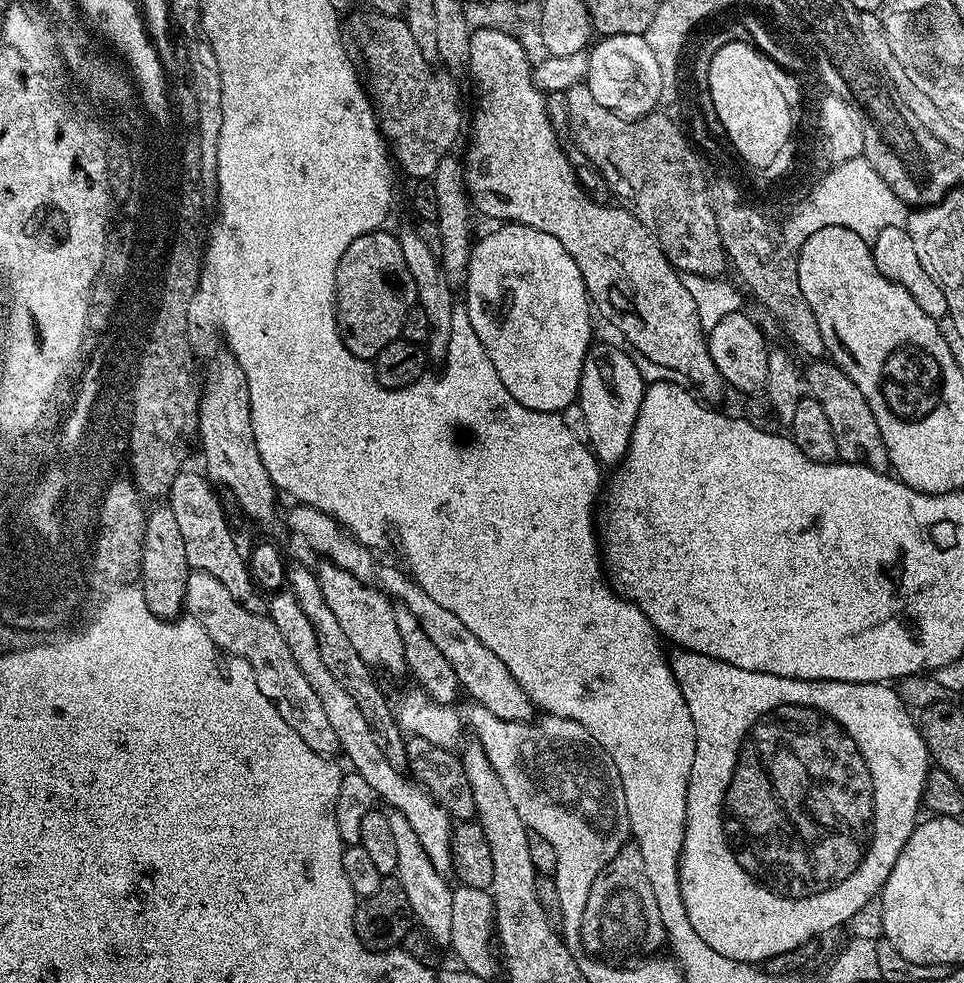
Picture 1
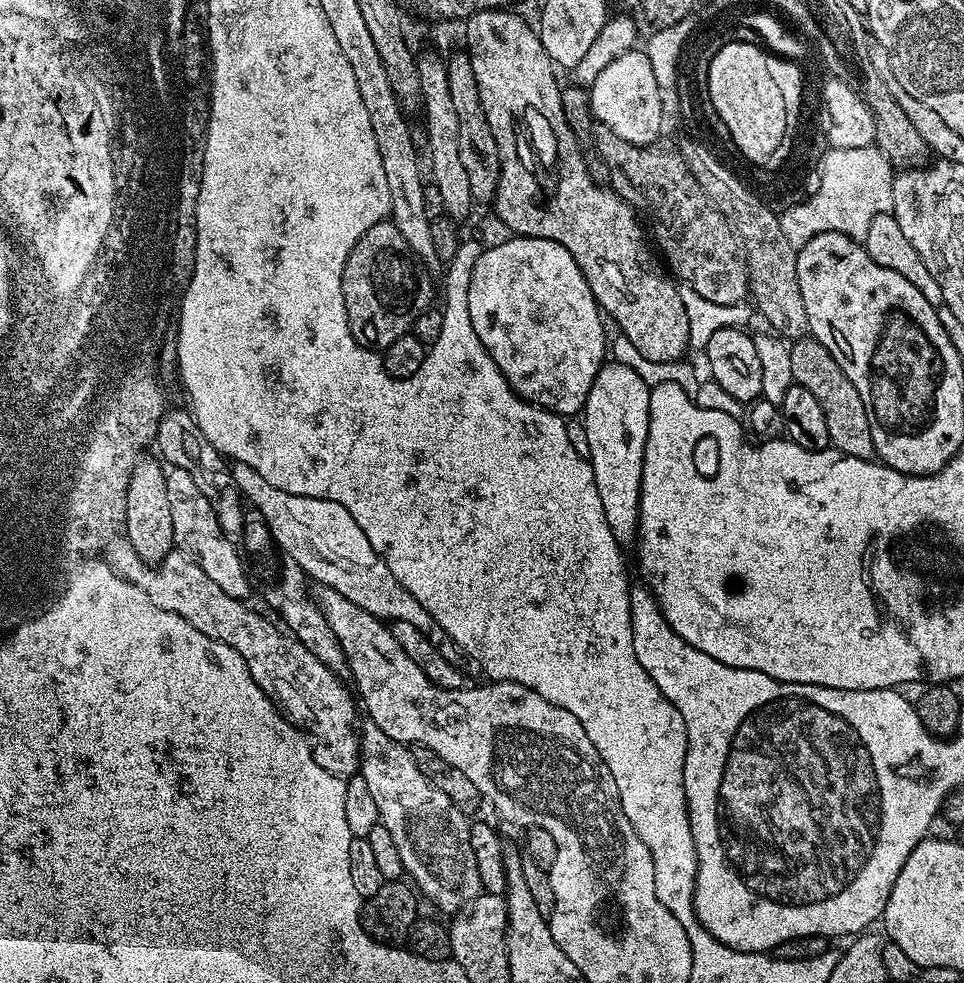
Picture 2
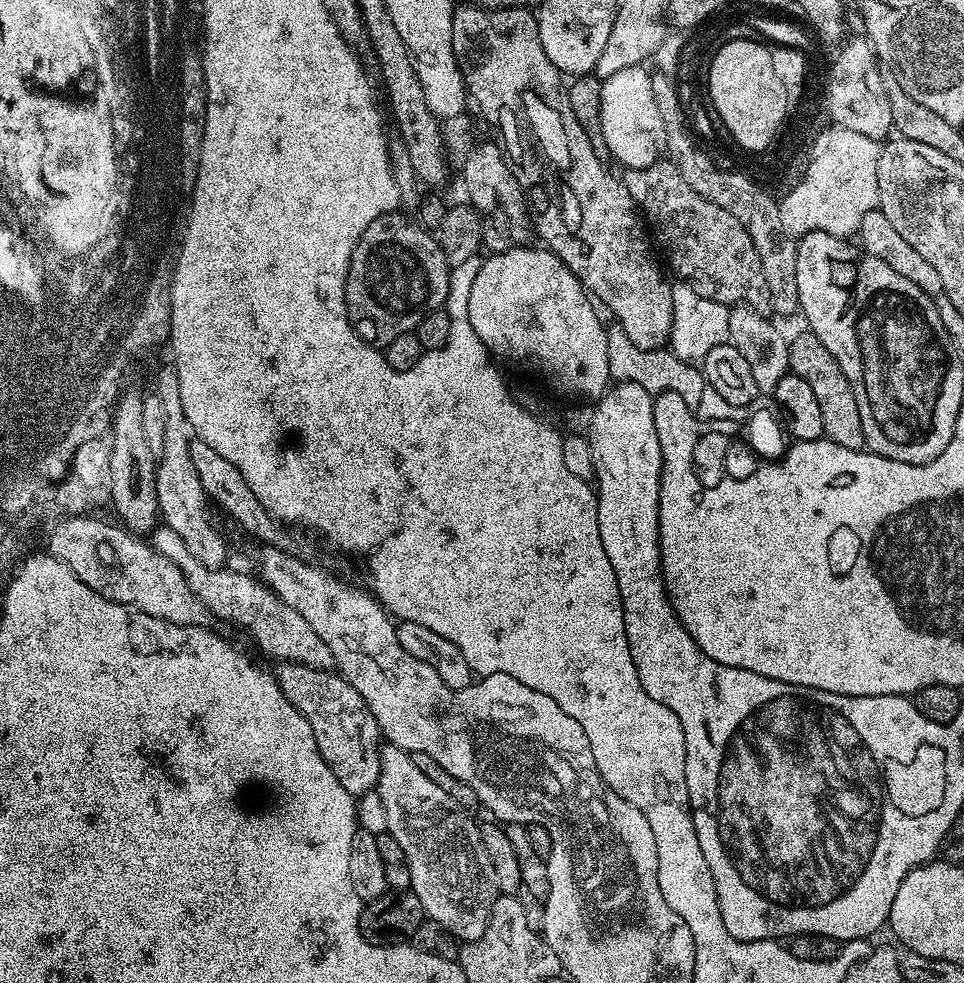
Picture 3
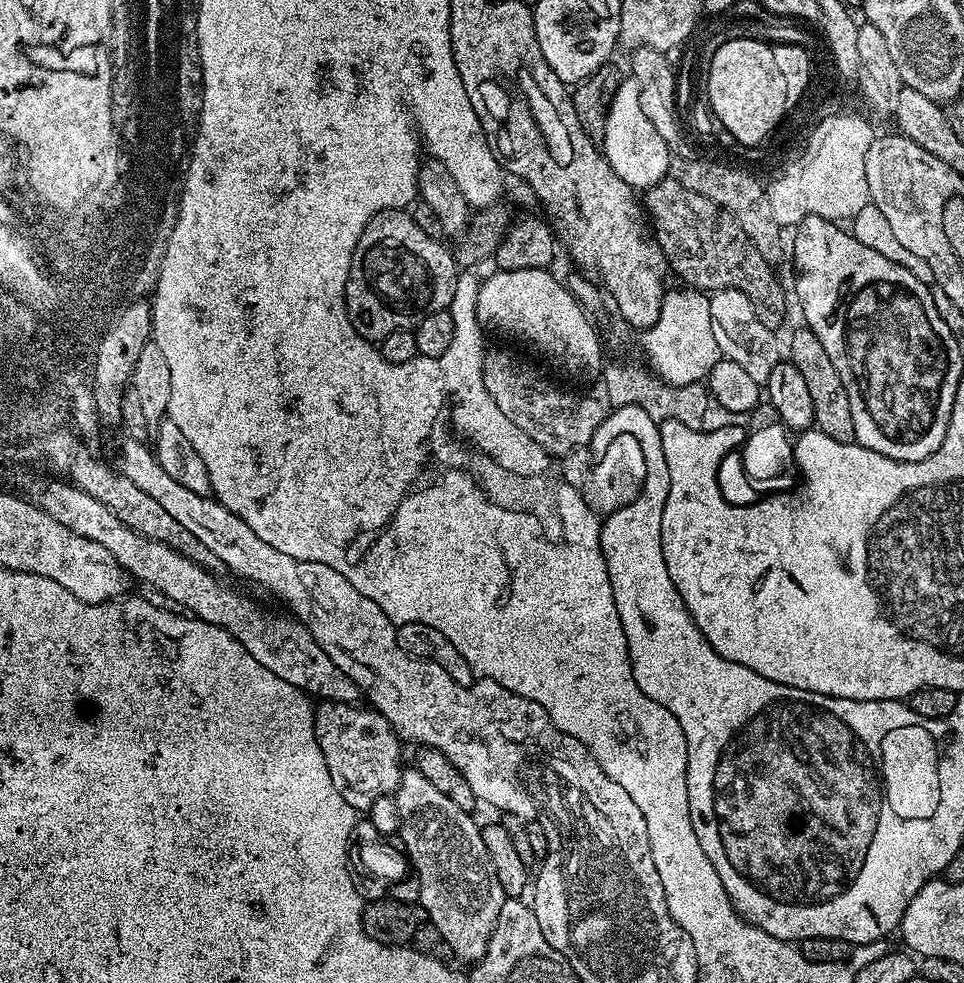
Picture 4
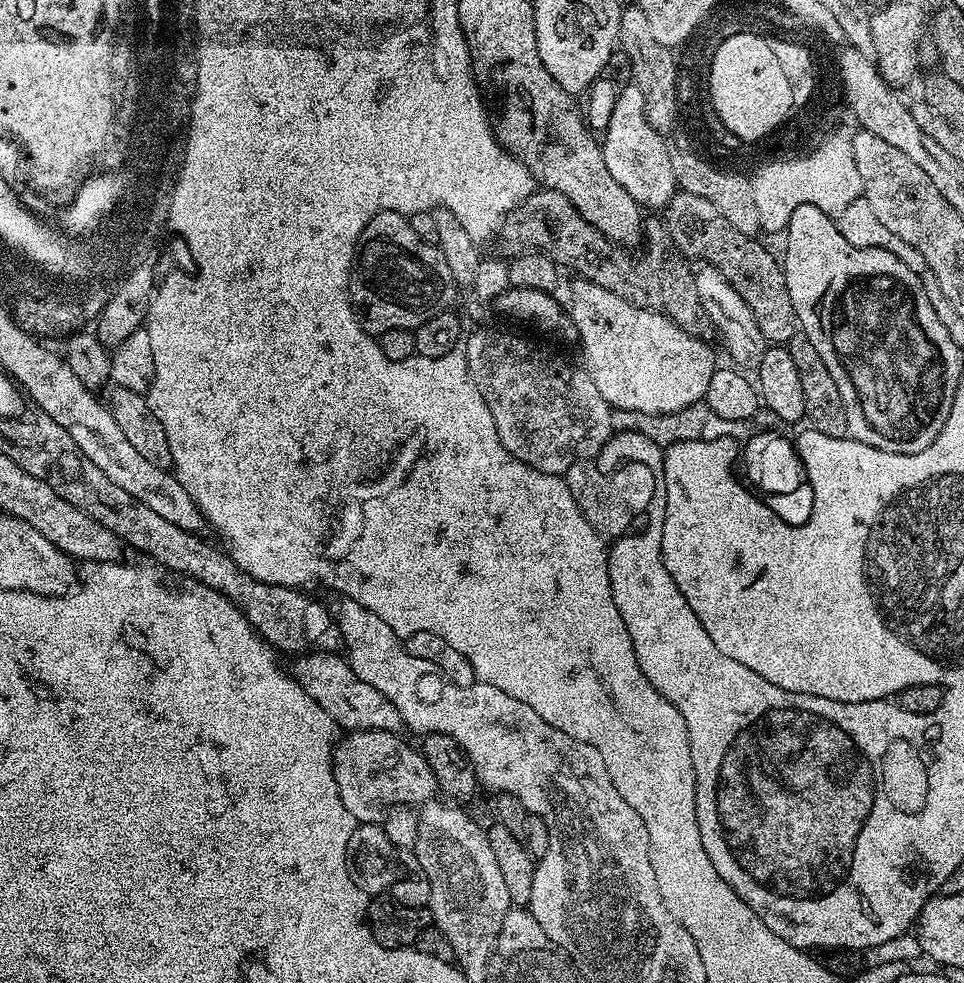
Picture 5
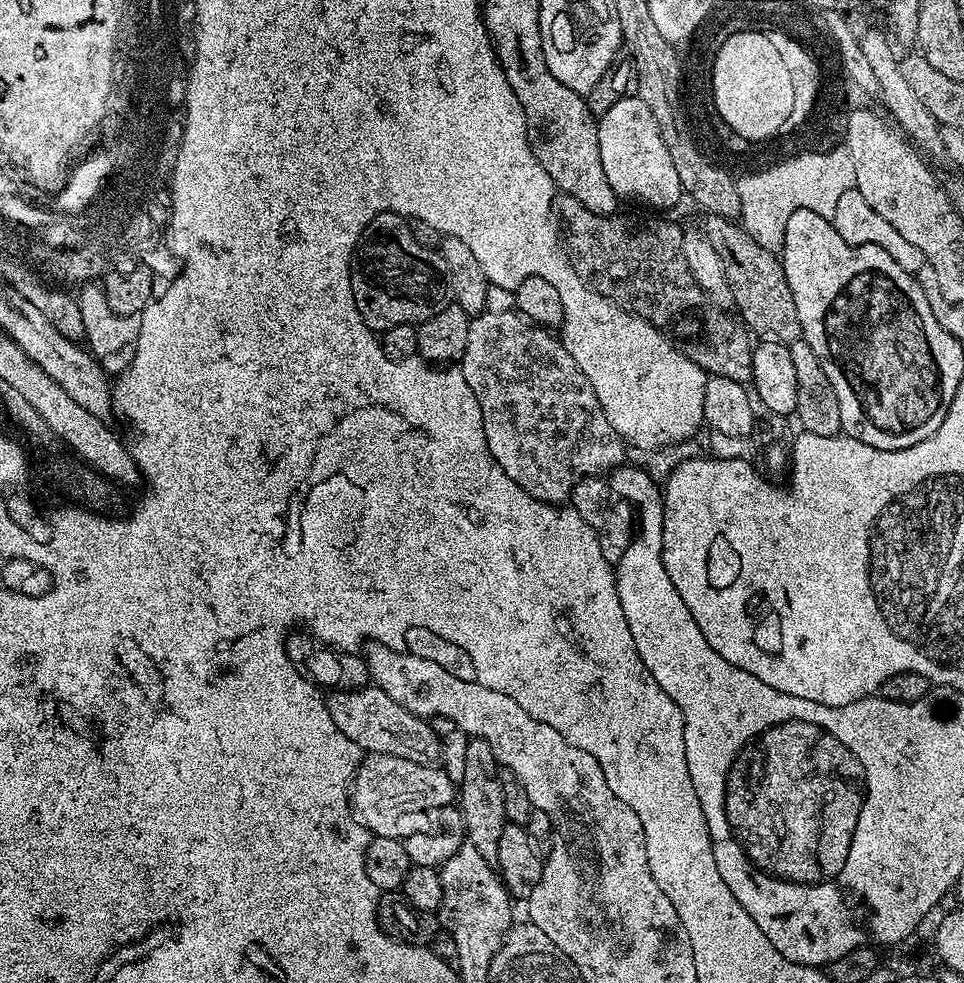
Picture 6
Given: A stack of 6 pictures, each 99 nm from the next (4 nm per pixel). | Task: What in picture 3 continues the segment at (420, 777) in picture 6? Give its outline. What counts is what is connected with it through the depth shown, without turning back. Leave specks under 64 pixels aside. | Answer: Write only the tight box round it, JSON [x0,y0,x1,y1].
[274,662,382,798]

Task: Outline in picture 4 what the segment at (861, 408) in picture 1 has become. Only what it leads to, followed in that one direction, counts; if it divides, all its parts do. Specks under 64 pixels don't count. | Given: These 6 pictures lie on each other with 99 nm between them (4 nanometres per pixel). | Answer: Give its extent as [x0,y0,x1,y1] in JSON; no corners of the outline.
[786,326,856,443]

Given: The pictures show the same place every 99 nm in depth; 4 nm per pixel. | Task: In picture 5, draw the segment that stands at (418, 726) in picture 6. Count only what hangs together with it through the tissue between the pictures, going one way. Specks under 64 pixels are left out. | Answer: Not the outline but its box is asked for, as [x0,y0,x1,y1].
[294,650,402,733]

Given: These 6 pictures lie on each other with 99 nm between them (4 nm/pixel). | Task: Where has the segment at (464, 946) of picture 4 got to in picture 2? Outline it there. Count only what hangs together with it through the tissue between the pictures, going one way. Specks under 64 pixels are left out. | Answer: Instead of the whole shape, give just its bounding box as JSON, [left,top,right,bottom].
[358,721,483,914]

